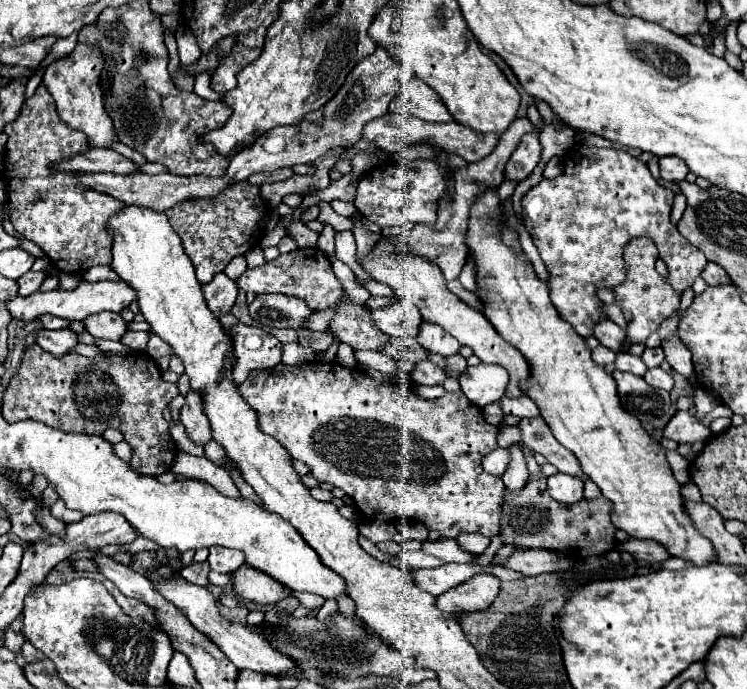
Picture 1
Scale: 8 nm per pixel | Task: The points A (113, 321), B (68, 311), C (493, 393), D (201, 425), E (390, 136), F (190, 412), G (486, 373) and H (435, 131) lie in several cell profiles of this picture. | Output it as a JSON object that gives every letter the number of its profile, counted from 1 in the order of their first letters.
{"A":1,"B":2,"C":3,"D":4,"E":5,"F":4,"G":3,"H":5}

